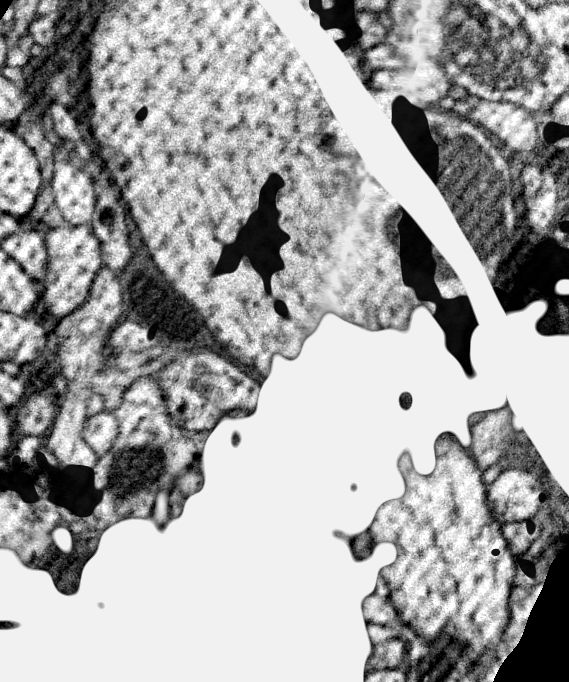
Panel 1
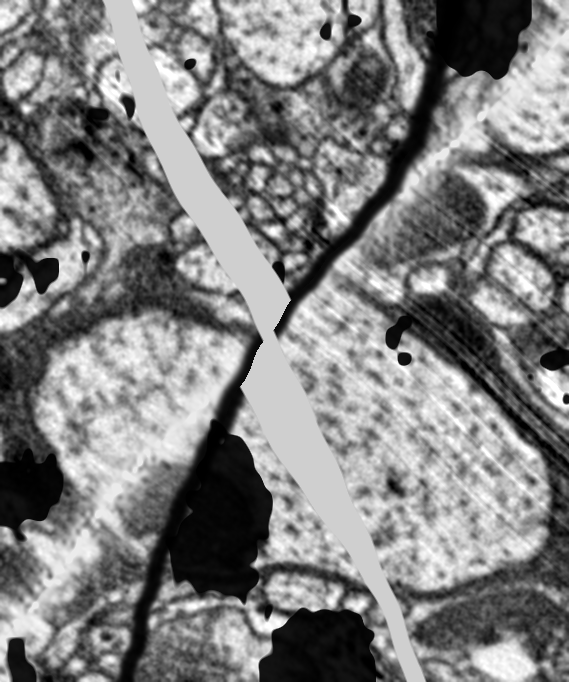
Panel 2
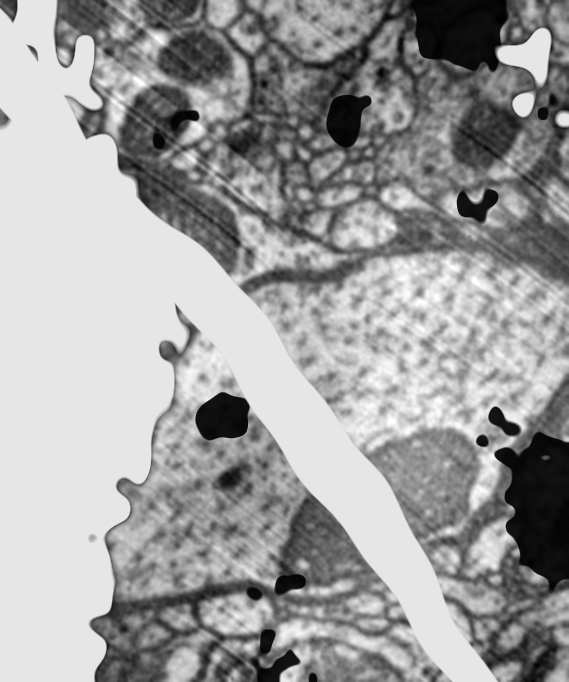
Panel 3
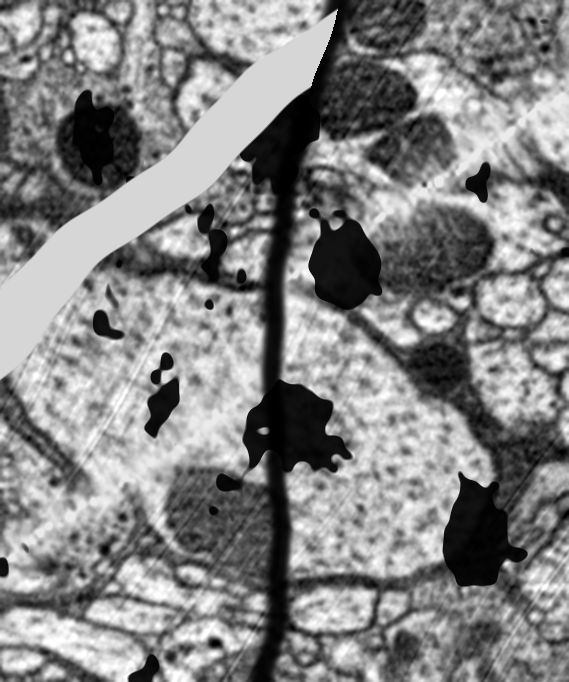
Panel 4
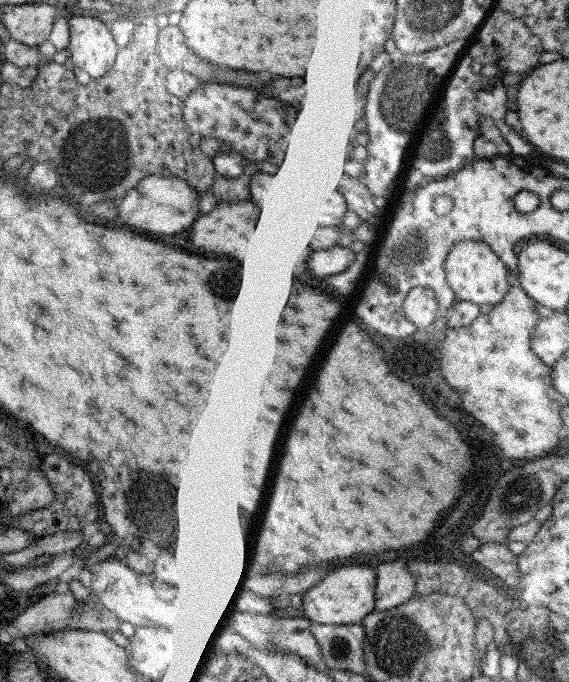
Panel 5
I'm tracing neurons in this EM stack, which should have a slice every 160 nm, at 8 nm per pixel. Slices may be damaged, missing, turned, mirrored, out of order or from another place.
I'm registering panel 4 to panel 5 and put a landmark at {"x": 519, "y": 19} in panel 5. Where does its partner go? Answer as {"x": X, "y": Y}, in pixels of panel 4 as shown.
{"x": 514, "y": 40}

